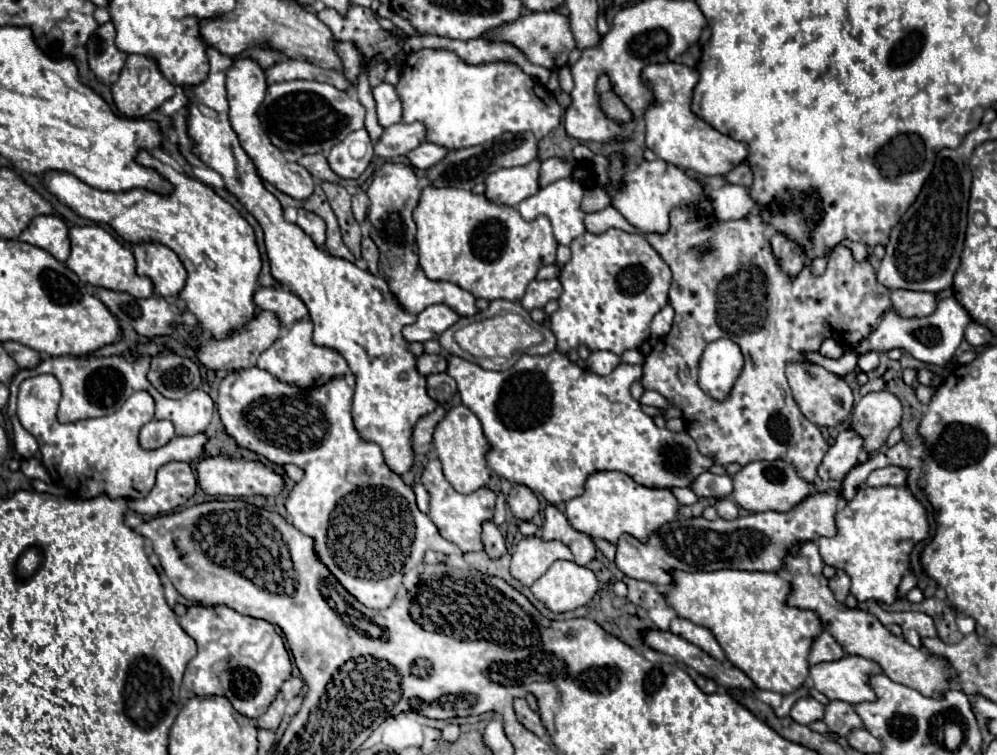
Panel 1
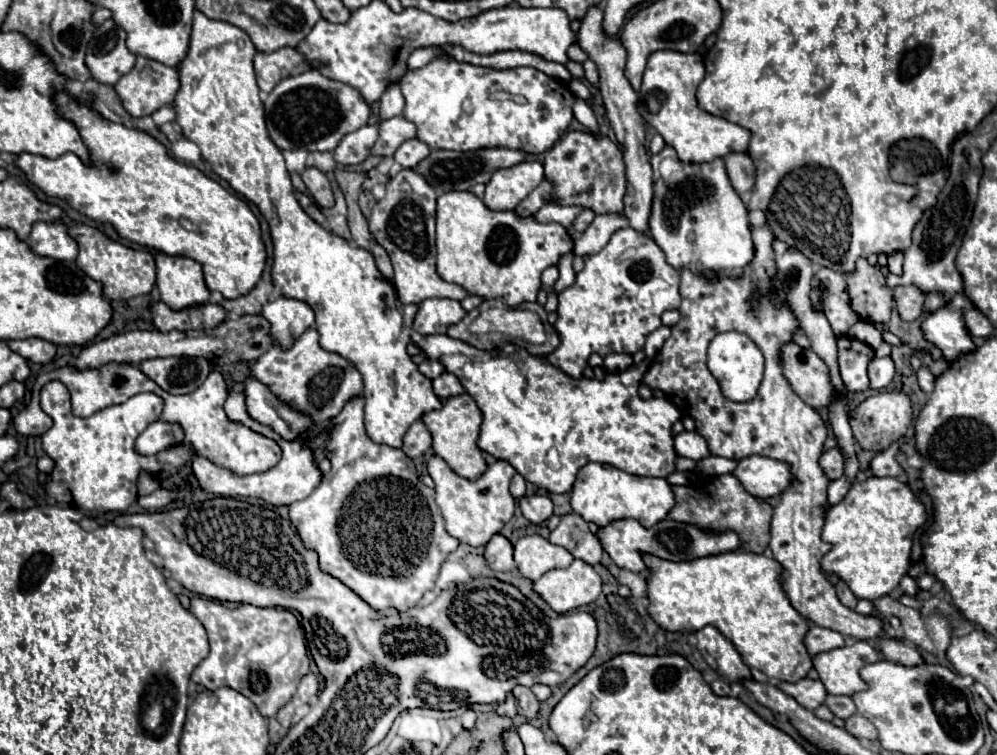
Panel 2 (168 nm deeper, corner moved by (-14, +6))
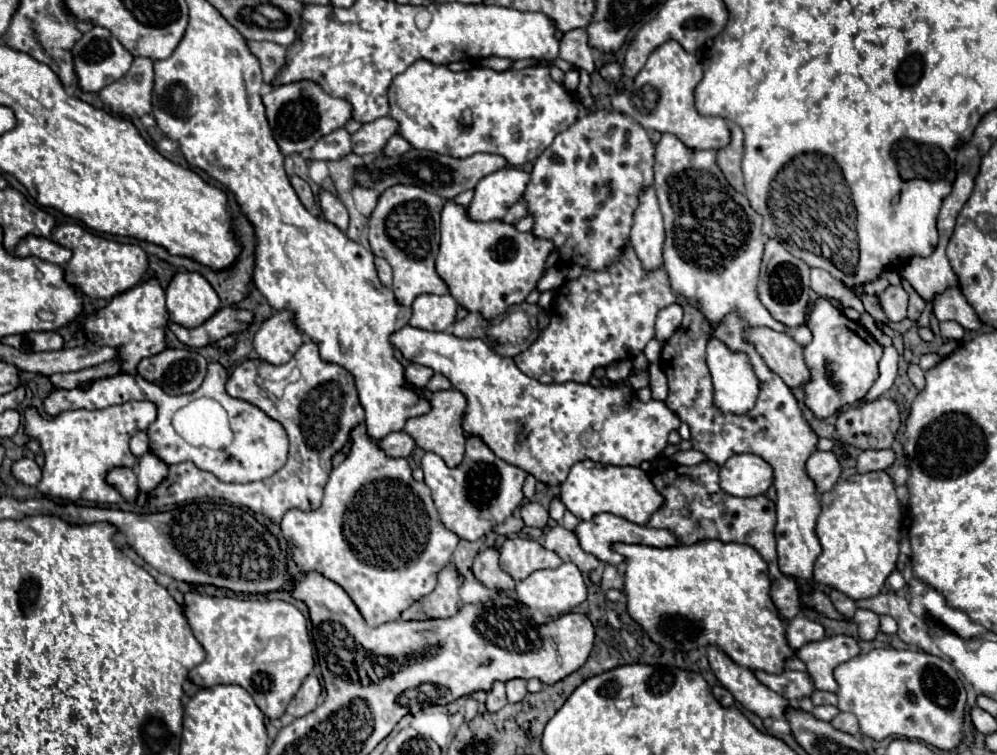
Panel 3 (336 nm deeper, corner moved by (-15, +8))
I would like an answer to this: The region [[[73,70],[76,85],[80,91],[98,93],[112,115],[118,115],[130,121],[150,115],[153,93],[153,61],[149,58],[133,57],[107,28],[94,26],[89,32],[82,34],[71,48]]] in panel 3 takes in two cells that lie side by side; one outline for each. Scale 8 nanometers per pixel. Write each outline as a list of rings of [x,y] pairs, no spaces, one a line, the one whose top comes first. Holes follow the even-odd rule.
[[[94,26],[89,32],[82,34],[80,40],[73,44],[71,54],[76,76],[75,88],[88,93],[99,93],[102,88],[122,78],[129,71],[134,59],[119,39],[102,26]]]
[[[134,57],[129,71],[122,78],[99,91],[99,99],[112,115],[130,121],[150,115],[154,82],[153,61]]]

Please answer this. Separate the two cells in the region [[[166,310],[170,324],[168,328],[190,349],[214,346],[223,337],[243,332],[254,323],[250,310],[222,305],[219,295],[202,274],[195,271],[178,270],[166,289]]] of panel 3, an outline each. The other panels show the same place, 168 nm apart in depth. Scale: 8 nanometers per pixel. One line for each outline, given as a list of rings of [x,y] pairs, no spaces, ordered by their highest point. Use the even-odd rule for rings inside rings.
[[[178,270],[166,289],[170,323],[197,328],[222,307],[219,295],[202,274]]]
[[[222,305],[220,310],[211,316],[209,320],[197,328],[183,328],[183,325],[170,323],[168,328],[175,336],[190,349],[202,348],[202,346],[214,346],[223,337],[243,332],[254,323],[254,314],[250,310],[238,307],[230,308]]]

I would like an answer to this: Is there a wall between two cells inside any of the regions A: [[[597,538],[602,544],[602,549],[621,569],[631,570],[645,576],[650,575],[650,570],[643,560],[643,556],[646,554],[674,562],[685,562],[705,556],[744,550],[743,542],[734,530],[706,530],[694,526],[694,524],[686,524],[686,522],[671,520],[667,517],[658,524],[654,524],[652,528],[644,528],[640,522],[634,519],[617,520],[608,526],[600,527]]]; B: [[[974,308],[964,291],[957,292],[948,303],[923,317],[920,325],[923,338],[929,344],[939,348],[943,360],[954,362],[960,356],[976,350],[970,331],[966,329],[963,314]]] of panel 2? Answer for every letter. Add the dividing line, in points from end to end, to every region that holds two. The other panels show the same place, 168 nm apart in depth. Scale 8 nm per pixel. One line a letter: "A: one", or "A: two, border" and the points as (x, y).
A: one
B: one

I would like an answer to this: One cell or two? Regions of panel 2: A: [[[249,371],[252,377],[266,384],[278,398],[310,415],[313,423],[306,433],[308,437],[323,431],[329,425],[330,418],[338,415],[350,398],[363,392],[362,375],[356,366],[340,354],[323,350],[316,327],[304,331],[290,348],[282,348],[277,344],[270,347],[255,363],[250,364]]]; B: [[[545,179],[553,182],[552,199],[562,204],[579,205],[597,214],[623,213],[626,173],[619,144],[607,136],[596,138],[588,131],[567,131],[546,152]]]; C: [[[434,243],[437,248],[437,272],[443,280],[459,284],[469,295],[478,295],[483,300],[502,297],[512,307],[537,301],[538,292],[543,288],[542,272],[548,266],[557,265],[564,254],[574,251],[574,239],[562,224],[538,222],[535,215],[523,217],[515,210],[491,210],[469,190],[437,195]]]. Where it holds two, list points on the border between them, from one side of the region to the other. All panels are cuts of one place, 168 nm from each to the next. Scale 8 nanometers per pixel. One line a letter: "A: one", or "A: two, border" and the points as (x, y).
A: one
B: one
C: one

